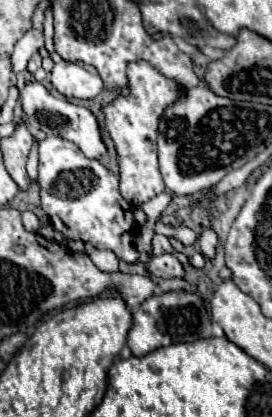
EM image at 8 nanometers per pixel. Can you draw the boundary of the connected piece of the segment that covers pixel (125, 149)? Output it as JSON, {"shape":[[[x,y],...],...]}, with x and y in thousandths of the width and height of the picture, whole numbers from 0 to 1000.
{"shape":[[[500,146],[471,156],[471,199],[478,228],[434,228],[412,247],[382,257],[390,305],[404,329],[426,343],[434,376],[441,376],[441,463],[449,472],[507,496],[529,482],[551,482],[566,468],[610,458],[596,420],[581,410],[574,372],[574,319],[581,290],[603,261],[662,233],[662,204],[632,189],[581,175],[537,146]]]}

